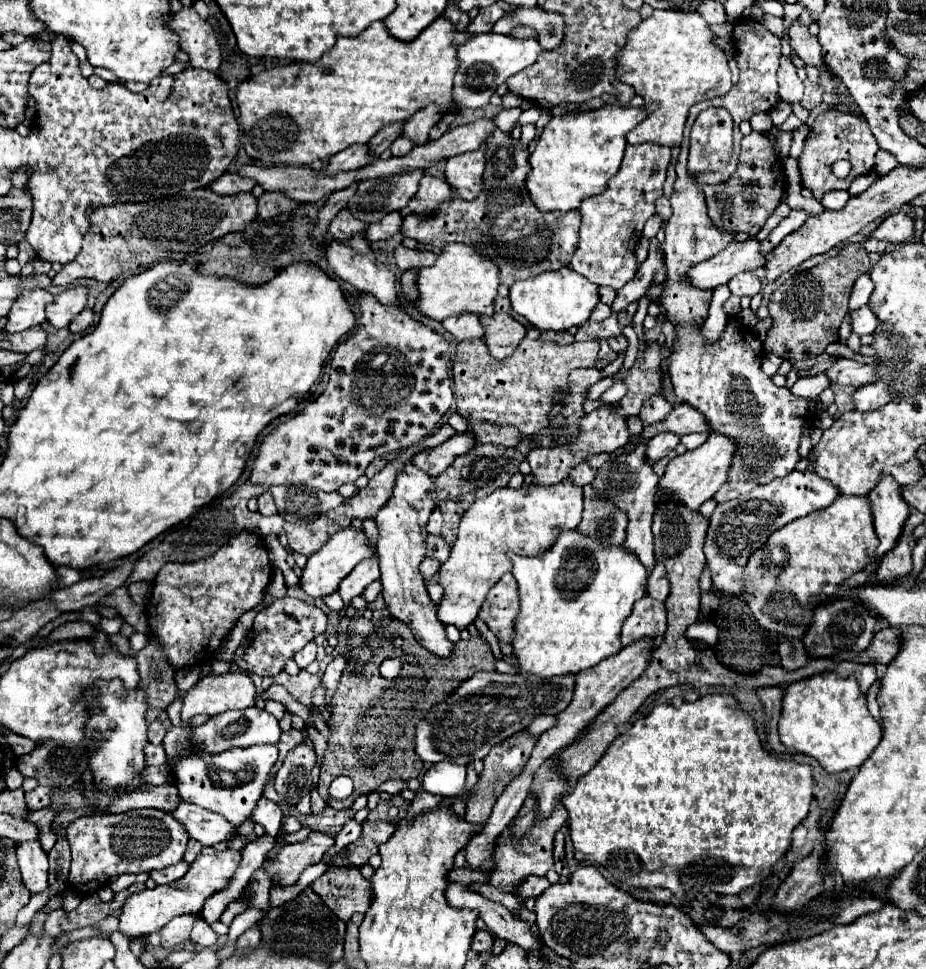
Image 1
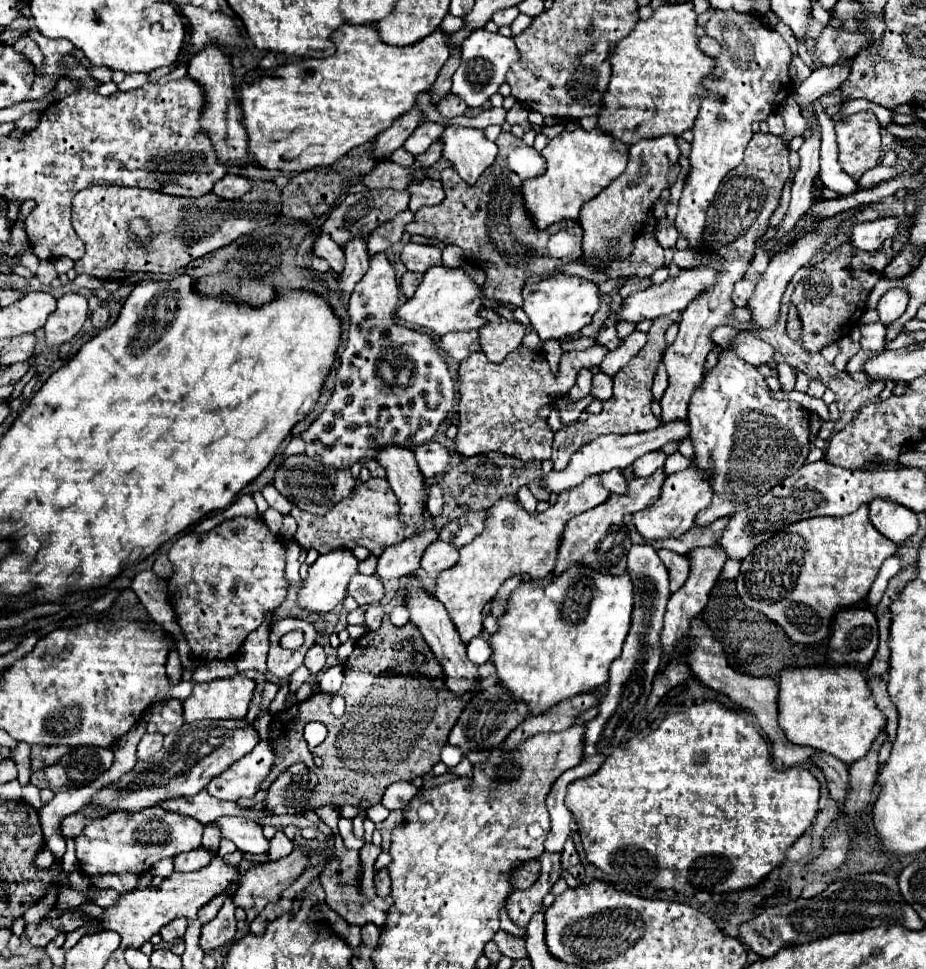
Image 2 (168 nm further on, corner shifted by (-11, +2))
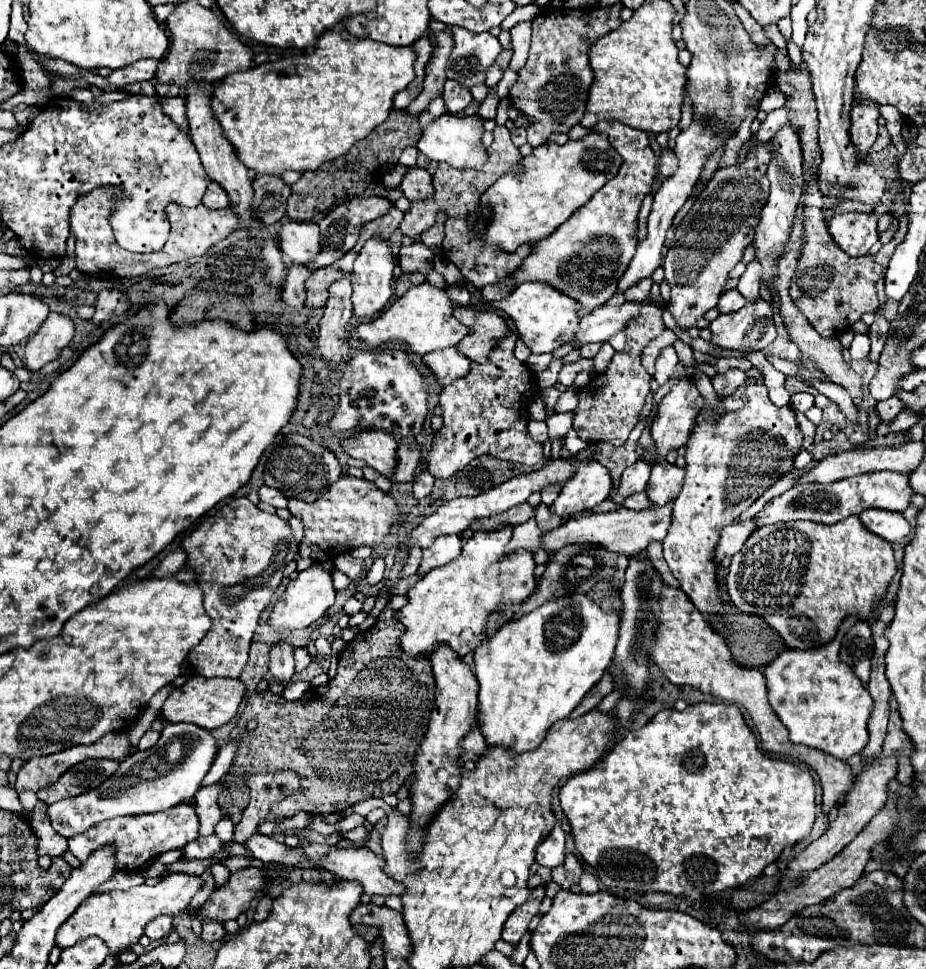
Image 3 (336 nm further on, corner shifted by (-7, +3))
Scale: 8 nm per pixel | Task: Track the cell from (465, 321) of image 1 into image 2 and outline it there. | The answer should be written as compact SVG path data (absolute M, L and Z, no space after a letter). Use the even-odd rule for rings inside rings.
M469 330L469 332L451 332L451 334L445 334L441 340L439 340L439 346L441 350L451 356L457 364L461 364L471 352L477 352L481 346L479 346L479 334L477 330Z

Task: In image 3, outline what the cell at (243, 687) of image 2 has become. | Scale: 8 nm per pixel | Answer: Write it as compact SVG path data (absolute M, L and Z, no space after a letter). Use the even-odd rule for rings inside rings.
M193 675L187 679L183 687L177 687L169 699L161 707L161 715L169 723L193 723L205 729L217 729L229 723L237 715L237 707L245 695L245 685L241 679L225 679L225 677L211 677L205 679L201 675Z

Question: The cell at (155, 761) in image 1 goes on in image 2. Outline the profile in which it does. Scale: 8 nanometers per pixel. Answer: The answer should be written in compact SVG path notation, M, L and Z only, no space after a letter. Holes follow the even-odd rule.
M155 732L155 734L145 734L137 746L137 758L139 760L149 760L155 752L159 752L163 748L163 734Z

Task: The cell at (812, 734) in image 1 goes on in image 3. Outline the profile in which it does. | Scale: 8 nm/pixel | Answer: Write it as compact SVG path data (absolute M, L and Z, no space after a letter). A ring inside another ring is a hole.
M841 633L819 649L785 651L763 671L767 677L769 703L789 729L789 739L847 761L867 745L867 721L873 699L851 667L839 661L839 647Z

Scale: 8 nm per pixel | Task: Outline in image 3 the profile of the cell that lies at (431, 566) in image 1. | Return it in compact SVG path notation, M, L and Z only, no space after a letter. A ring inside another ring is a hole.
M459 535L441 537L431 549L423 551L423 559L421 559L417 573L425 575L435 567L443 567L443 565L451 563L459 553L461 553L461 537Z

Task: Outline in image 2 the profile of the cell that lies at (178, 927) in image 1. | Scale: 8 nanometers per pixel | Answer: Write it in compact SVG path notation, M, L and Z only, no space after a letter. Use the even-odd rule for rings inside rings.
M185 918L171 920L167 926L163 926L163 930L161 930L161 938L163 938L165 942L171 942L171 944L173 944L173 942L177 942L177 940L183 938L185 928L187 928L187 920L185 920Z

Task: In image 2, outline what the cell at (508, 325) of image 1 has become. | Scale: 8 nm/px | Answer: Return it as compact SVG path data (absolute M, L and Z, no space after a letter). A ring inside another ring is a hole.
M483 310L487 324L479 328L479 344L489 362L503 362L505 356L521 346L525 336L525 326L517 320L507 320L493 310Z

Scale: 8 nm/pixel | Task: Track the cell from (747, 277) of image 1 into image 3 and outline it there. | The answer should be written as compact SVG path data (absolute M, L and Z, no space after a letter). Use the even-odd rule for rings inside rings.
M729 289L729 291L725 291L725 293L721 295L721 299L719 299L719 303L717 303L717 309L719 309L721 313L729 313L729 311L741 309L745 303L747 303L747 301L745 301L745 297L739 293L739 289Z

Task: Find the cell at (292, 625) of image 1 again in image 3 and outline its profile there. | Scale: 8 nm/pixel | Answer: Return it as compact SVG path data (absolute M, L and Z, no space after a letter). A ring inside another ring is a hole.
M285 639L271 645L269 649L269 673L287 683L293 673L295 673L295 661L293 661L293 653L295 653L295 647L291 643L287 643Z

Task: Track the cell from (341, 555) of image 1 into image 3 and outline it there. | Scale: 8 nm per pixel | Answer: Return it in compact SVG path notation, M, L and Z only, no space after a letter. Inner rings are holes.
M313 563L309 569L301 571L297 575L297 579L293 579L283 597L277 601L277 605L273 607L273 613L269 617L269 623L275 631L287 631L287 629L303 629L311 623L315 623L317 619L321 619L329 607L335 601L335 587L333 587L333 571L325 569L321 563Z

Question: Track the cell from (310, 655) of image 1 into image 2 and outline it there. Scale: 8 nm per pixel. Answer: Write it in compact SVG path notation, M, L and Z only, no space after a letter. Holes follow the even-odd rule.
M315 644L315 646L311 646L309 648L309 652L305 654L305 662L303 662L307 668L309 668L309 672L315 676L323 666L325 666L325 652L323 652L323 648L319 646L319 644Z

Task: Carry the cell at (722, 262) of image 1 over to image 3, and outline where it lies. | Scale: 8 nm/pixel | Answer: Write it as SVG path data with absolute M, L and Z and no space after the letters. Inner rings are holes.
M647 299L647 301L625 301L623 305L617 305L617 307L601 305L601 307L597 307L595 311L591 311L589 315L585 315L581 319L579 333L575 335L575 341L579 345L609 341L615 333L623 331L633 319L637 319L641 315L643 303L665 307L663 299L659 299L659 301L655 301L655 299Z

